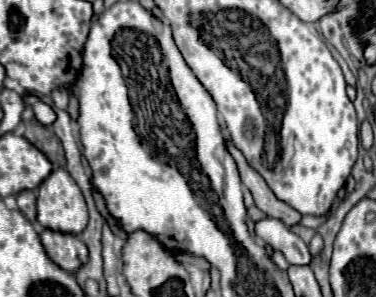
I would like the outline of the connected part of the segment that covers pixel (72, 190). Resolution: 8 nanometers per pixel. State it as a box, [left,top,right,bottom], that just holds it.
[37,169,87,235]

